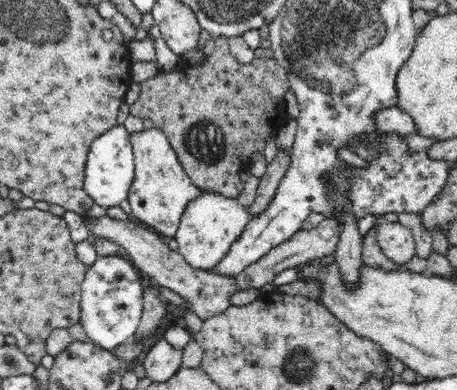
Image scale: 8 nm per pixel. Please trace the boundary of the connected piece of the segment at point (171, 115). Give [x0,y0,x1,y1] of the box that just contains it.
[130,35,290,198]

